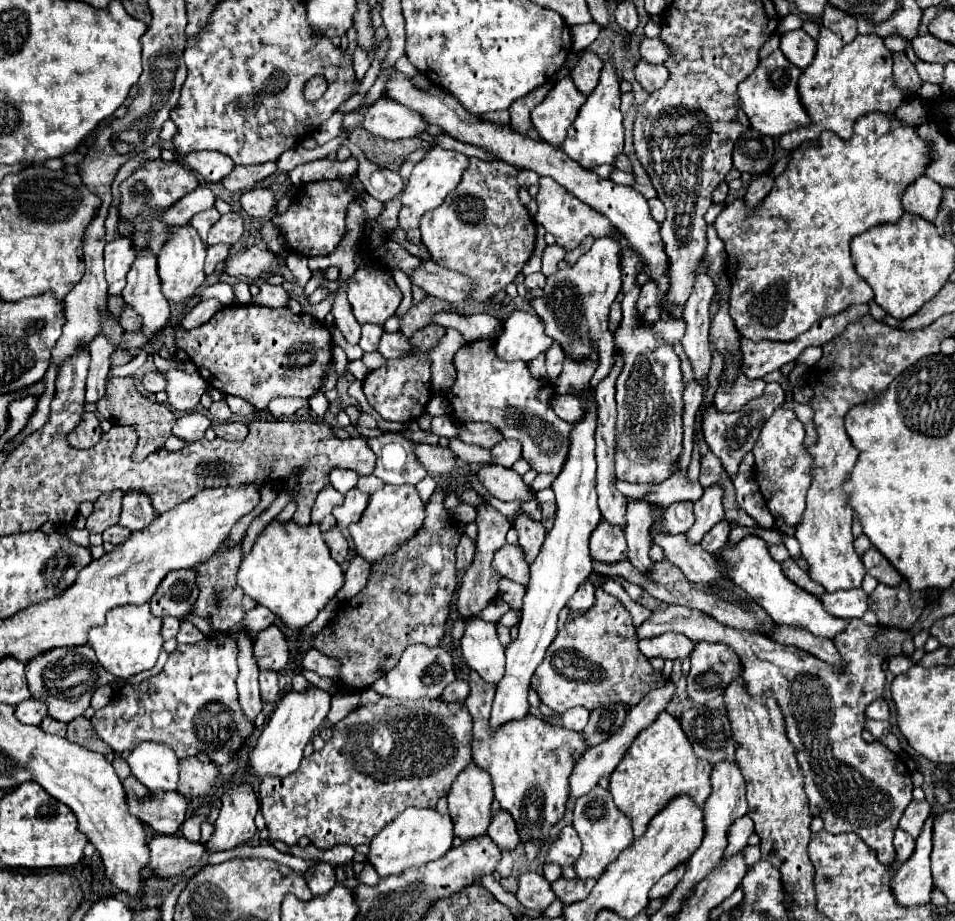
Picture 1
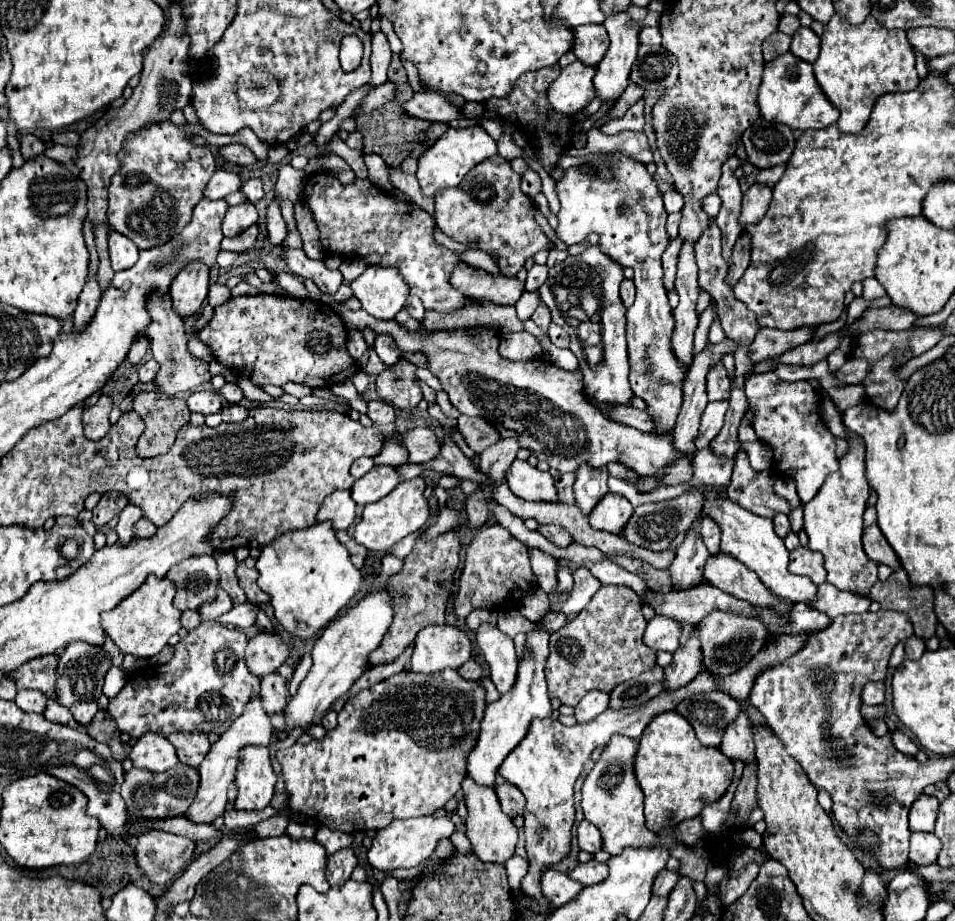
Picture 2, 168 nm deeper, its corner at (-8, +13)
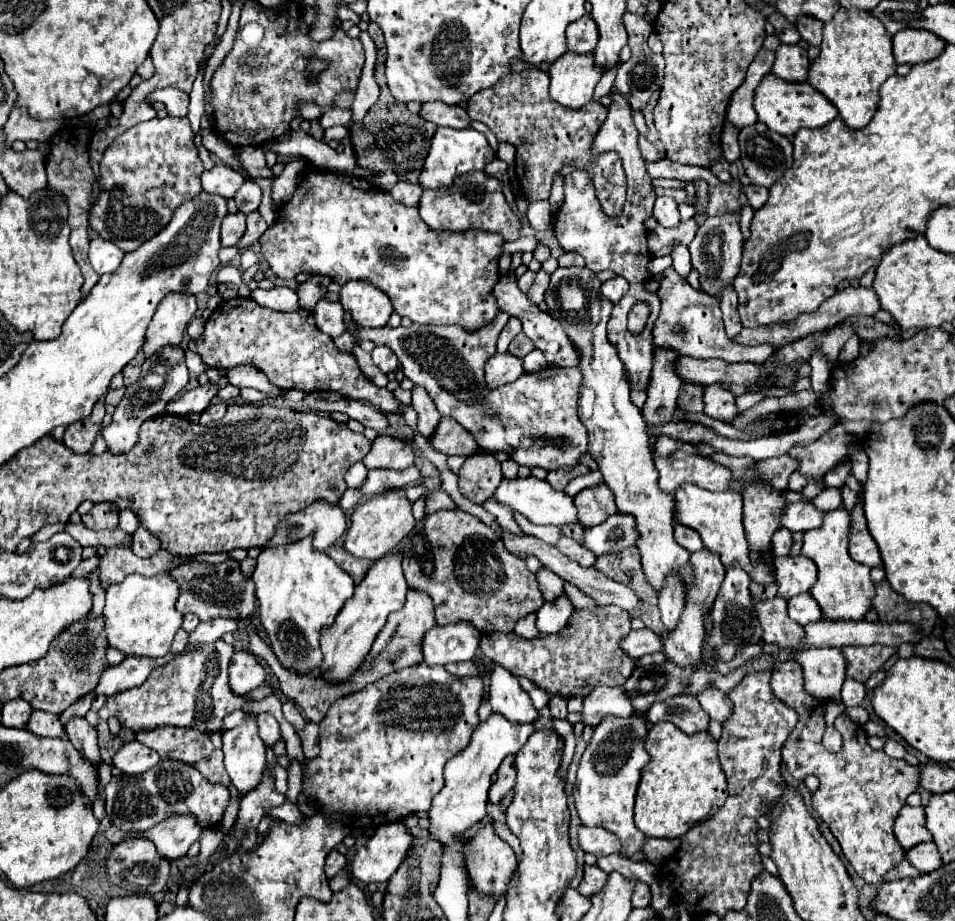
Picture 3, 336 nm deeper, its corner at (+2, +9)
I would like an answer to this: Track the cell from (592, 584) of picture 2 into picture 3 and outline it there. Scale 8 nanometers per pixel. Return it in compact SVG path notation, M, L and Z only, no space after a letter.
M567 595L559 597L559 601L551 601L551 603L545 603L539 611L537 611L537 629L539 633L545 633L545 635L551 635L551 633L559 633L569 617L573 613L573 603L567 599Z

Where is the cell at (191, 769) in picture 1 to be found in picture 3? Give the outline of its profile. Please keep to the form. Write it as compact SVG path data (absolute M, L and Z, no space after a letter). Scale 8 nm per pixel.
M163 725L149 731L139 731L135 733L135 737L139 743L155 749L161 759L177 759L187 765L209 757L213 751L209 733L197 729L179 729Z

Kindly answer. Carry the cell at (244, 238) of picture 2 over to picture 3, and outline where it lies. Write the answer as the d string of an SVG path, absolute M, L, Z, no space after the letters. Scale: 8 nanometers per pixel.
M253 211L247 215L247 231L243 235L243 239L239 241L239 249L247 249L251 243L255 243L267 229L267 223L263 221L263 217L259 215L259 211Z

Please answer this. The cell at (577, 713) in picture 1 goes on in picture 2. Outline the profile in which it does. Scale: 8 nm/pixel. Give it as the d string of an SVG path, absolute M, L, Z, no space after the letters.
M589 691L579 705L575 707L575 719L581 721L591 721L599 713L603 713L609 707L609 693L603 691Z

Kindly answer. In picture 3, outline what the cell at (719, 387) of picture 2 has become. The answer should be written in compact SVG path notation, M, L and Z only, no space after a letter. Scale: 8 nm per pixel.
M707 385L705 387L705 415L717 421L733 423L733 419L739 415L739 409L735 405L735 395L721 385Z

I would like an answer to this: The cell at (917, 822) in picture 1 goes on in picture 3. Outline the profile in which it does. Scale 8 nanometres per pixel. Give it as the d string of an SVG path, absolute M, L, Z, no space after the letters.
M905 805L899 811L899 817L895 821L895 837L897 837L897 841L905 853L915 845L933 839L925 827L923 805L919 805L919 807Z

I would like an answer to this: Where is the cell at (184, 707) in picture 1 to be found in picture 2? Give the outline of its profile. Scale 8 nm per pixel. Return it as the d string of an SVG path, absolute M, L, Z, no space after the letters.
M217 621L201 623L199 627L195 627L193 631L189 631L185 639L181 639L181 641L175 645L175 655L173 655L173 659L171 659L167 665L151 665L151 667L145 667L145 669L139 669L139 671L135 671L135 673L131 673L131 675L127 677L127 683L125 683L125 687L121 689L121 693L109 701L109 715L115 719L119 731L123 731L123 733L127 733L127 735L131 735L131 737L141 737L141 735L147 733L147 731L153 731L153 733L163 735L163 737L169 737L171 733L215 733L215 735L223 735L223 733L229 729L229 725L243 713L243 707L245 707L245 703L249 701L249 697L251 697L253 693L259 693L259 679L257 679L253 673L249 673L249 667L247 667L247 663L245 663L245 647L247 647L247 641L249 641L249 639L247 639L247 635L245 635L243 631L227 629L225 625L219 625Z

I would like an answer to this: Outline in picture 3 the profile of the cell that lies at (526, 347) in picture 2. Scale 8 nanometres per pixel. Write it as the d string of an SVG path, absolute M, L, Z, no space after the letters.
M495 353L493 359L489 359L487 367L485 367L485 383L487 383L487 387L497 389L501 385L517 381L523 375L521 363L523 363L521 359L509 355L509 353L505 353L505 355Z

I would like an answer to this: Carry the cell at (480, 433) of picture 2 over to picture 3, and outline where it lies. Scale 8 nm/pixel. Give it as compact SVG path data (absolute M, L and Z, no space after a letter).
M441 417L435 433L429 437L429 443L435 451L445 455L469 457L479 449L475 441L471 441L471 433L463 433L463 429L459 429L459 423L451 421L451 417Z

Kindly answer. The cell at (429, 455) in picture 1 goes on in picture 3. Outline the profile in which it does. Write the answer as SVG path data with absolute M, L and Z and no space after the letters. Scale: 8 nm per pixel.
M379 435L365 455L363 465L367 469L405 469L413 465L413 449L401 439Z

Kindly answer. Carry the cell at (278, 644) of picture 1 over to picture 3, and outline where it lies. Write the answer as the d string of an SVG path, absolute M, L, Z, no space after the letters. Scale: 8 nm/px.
M235 651L229 663L229 687L235 695L245 695L265 681L265 669L249 651Z

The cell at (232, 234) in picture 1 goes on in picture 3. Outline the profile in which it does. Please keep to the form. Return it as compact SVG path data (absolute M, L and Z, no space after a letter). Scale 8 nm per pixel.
M229 213L221 225L221 245L223 247L237 245L237 241L243 237L245 229L247 229L245 215L243 213Z

